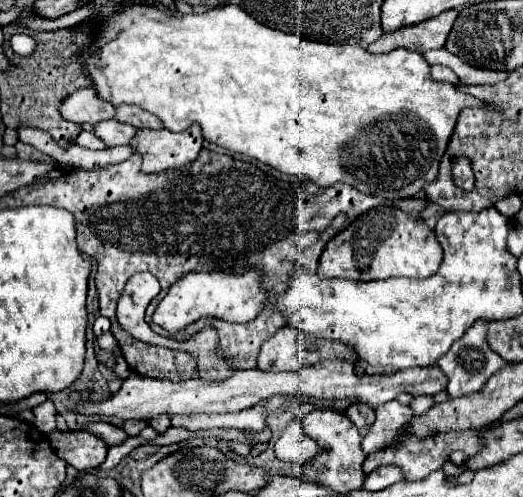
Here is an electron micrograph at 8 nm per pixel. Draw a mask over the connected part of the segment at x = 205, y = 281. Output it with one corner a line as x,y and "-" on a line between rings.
246,270
242,276
222,274
222,272
192,272
180,278
168,292
168,296
158,304
152,320
162,328
174,332
200,316
216,316
228,322
248,322
252,320
266,302
266,294
258,286
258,274

